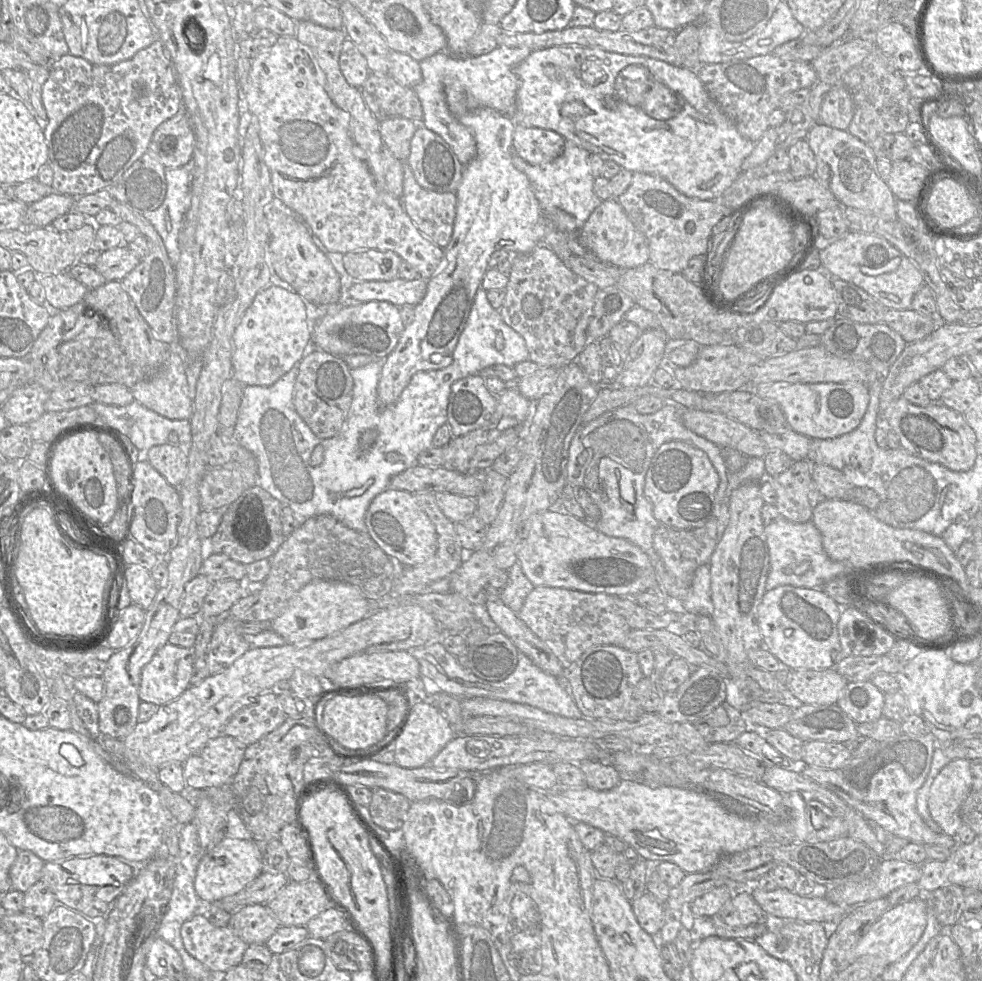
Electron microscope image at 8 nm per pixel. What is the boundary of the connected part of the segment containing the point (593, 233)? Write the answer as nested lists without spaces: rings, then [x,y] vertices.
[[[616,198],[603,200],[579,228],[583,245],[598,260],[619,269],[629,269],[648,262],[649,251],[643,234],[634,226]]]

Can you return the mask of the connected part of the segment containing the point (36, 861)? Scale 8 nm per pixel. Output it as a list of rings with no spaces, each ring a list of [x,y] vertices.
[[[18,851],[17,858],[9,872],[12,889],[25,893],[42,878],[45,864],[39,856],[31,851]]]

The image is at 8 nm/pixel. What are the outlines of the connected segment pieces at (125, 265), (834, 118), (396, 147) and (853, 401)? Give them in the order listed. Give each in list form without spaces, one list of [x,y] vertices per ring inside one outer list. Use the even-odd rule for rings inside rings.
[[[127,245],[101,252],[94,267],[106,281],[121,281],[141,261]]]
[[[841,83],[833,85],[821,104],[818,122],[847,130],[853,115],[854,102],[850,92]]]
[[[392,117],[380,122],[379,131],[382,140],[398,160],[407,161],[411,139],[418,125],[419,123],[402,117]]]
[[[772,382],[753,387],[753,393],[777,402],[793,431],[809,439],[832,439],[859,426],[869,403],[868,389],[861,383]]]

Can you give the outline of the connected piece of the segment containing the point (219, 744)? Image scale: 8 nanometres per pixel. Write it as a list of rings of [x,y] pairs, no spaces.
[[[224,734],[208,741],[200,751],[183,762],[185,784],[195,789],[230,785],[243,760],[247,746],[249,745],[244,745],[235,738]]]

